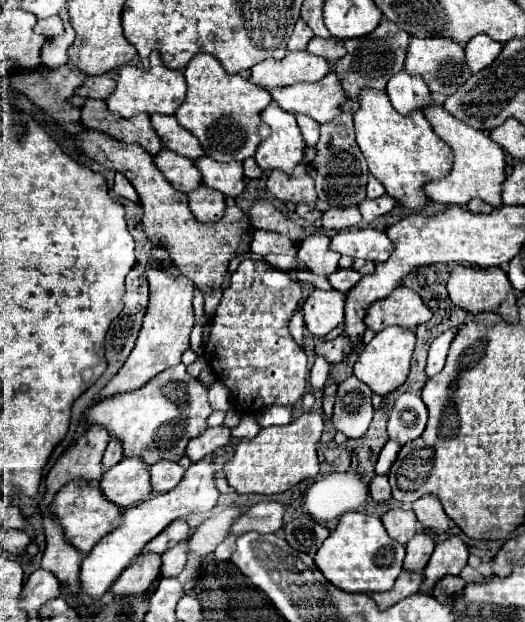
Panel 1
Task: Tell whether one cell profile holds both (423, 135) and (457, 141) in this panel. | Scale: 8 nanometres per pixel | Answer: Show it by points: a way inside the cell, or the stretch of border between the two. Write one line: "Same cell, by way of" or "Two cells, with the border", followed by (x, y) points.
Two cells, with the border (422, 111), (423, 116), (431, 125), (431, 128), (433, 128), (433, 132), (439, 138), (442, 138), (442, 141), (452, 150), (451, 168)

